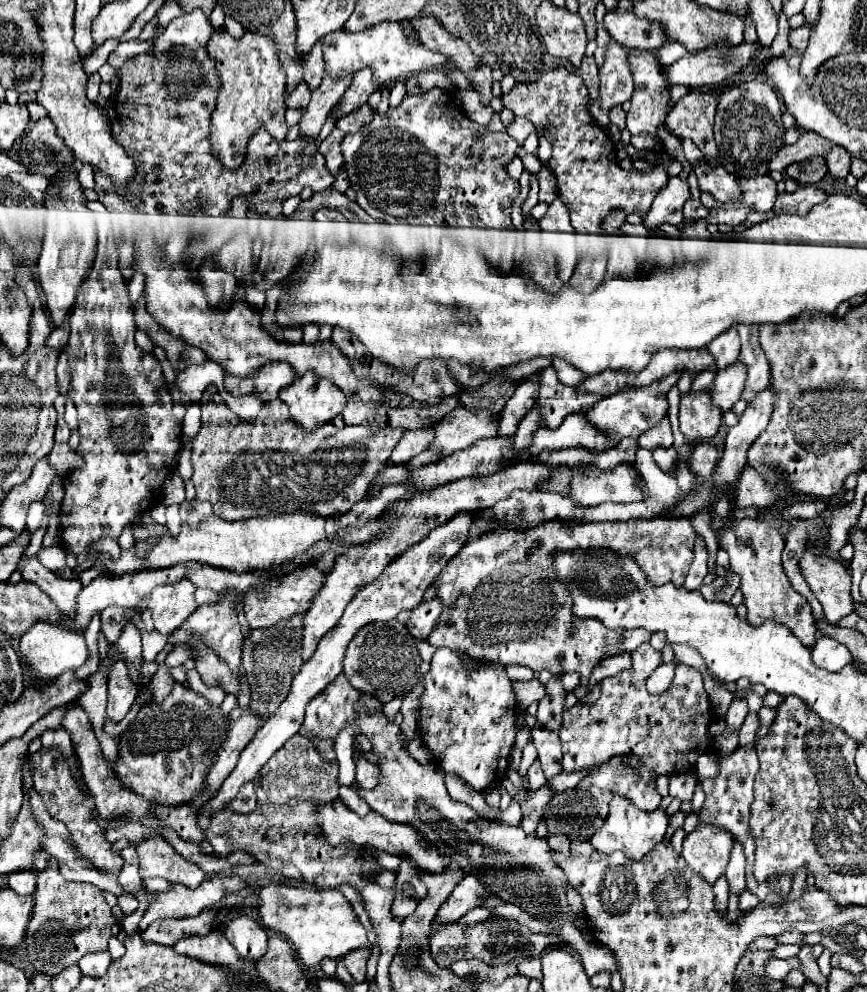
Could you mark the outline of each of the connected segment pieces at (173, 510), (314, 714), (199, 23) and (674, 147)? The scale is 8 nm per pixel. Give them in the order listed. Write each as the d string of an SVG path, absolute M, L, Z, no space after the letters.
M169 505L167 507L167 527L169 527L169 533L179 533L179 529L181 529L179 505Z
M341 673L339 677L335 677L335 681L331 681L331 685L327 685L327 689L323 689L323 693L315 695L307 703L303 721L305 731L319 741L333 741L345 725L351 725L355 733L359 733L355 725L355 705L359 703L361 695L363 693L353 689L347 677Z
M193 9L191 13L185 13L183 17L177 17L167 25L163 35L155 39L153 51L165 53L175 45L187 45L189 49L205 47L213 31L215 27L203 13L203 9Z
M659 125L659 129L657 129L657 133L659 133L659 137L661 137L661 141L665 143L665 147L667 147L667 153L671 155L671 157L675 157L679 163L683 163L683 169L689 173L691 171L691 165L685 161L685 157L683 157L683 149L681 149L681 143L679 143L679 139L675 137L675 135L671 135L663 125Z

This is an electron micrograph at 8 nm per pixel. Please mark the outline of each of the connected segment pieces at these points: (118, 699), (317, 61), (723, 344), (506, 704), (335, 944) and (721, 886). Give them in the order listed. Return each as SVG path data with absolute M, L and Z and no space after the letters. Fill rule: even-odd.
M123 661L113 663L111 673L109 673L109 695L107 695L107 719L111 721L121 721L135 697L137 697L137 685L129 679L127 675L127 667Z
M317 41L305 61L305 83L311 89L315 89L321 83L321 77L323 77L323 51L319 49L319 41Z
M727 329L727 333L721 333L719 337L715 337L715 341L711 341L711 345L707 345L707 349L715 357L717 369L729 367L731 363L735 363L739 359L737 329Z
M437 649L431 659L429 673L423 675L423 683L425 683L425 691L419 701L419 715L421 715L419 731L423 733L421 737L423 743L433 751L437 765L445 773L461 777L475 791L483 791L491 783L501 781L507 769L509 751L513 749L515 717L517 717L517 701L505 669L497 663L481 663L477 669L465 669L455 651Z
M267 885L259 891L261 905L259 913L263 925L281 933L295 945L299 961L307 967L317 965L323 957L339 959L345 953L361 947L371 947L361 921L347 897L337 889L319 889L309 891L303 887L279 887Z
M721 876L713 886L713 892L715 893L717 901L717 909L725 915L728 910L728 895L729 886L725 876Z

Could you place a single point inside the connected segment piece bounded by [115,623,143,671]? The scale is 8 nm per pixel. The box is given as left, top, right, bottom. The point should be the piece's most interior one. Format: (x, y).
(129, 644)

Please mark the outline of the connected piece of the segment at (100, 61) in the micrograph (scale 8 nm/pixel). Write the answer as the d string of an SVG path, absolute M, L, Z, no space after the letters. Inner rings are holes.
M117 38L109 39L103 45L99 46L83 66L85 73L89 76L98 72L98 70L106 63L110 53L115 50L118 44L119 41Z

